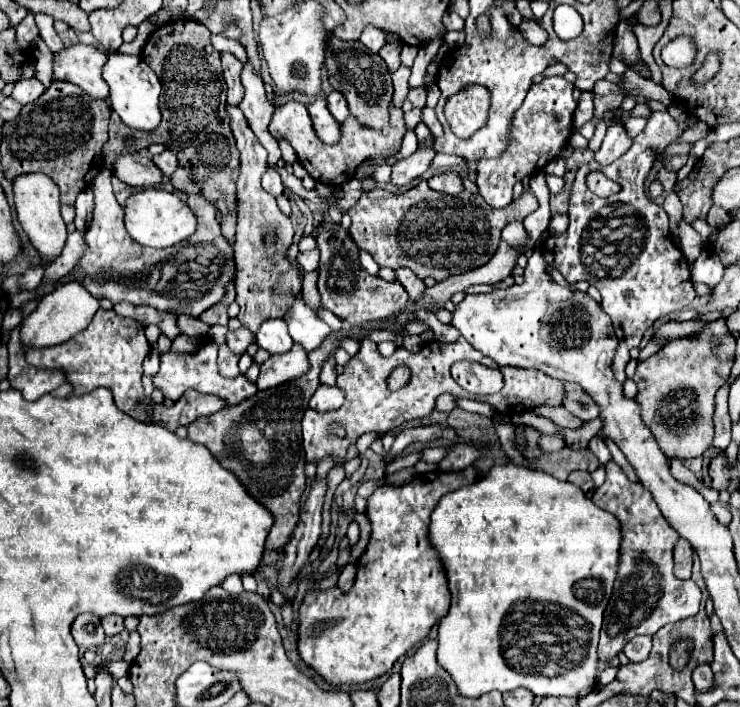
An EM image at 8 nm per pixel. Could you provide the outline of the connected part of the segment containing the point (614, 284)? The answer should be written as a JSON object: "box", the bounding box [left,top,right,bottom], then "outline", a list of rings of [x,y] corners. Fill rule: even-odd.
{"box":[544,110,696,344],"outline":[[[652,110],[650,116],[646,116],[646,128],[634,138],[632,148],[624,156],[620,156],[616,162],[612,162],[608,166],[600,166],[596,162],[588,162],[588,164],[580,166],[576,172],[572,196],[570,196],[570,210],[568,210],[570,226],[564,234],[550,236],[544,242],[546,262],[552,268],[556,268],[568,282],[586,280],[588,284],[592,284],[600,290],[600,294],[602,294],[600,304],[602,304],[604,312],[612,318],[614,330],[620,332],[620,344],[628,344],[628,340],[642,340],[644,332],[658,318],[684,310],[696,298],[696,292],[690,282],[688,262],[684,260],[676,240],[670,234],[668,216],[662,206],[656,206],[648,200],[646,188],[644,188],[644,178],[646,178],[648,170],[652,168],[658,150],[664,150],[674,143],[686,128],[690,128],[694,124],[696,124],[696,118],[688,116],[688,120],[684,124],[680,124],[680,128],[678,128],[678,124],[670,118],[670,114],[666,110]],[[594,170],[604,172],[610,180],[620,184],[620,192],[612,194],[608,198],[594,198],[594,192],[590,192],[586,186],[586,176]]]}

